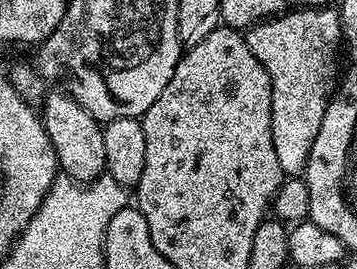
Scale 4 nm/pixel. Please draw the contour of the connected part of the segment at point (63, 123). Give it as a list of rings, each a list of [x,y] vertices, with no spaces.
[[[56,88],[53,92],[45,93],[42,99],[42,121],[46,132],[50,136],[50,144],[56,153],[56,164],[59,173],[63,177],[70,178],[74,182],[87,184],[93,182],[94,179],[105,173],[104,165],[106,164],[106,144],[104,143],[104,126],[94,116],[90,116],[90,112],[86,112],[86,108],[82,108],[82,104],[78,104],[78,100],[74,100],[72,95],[63,89]]]

